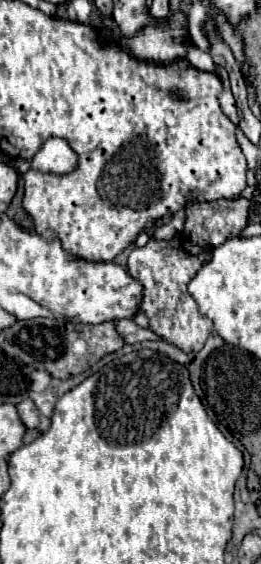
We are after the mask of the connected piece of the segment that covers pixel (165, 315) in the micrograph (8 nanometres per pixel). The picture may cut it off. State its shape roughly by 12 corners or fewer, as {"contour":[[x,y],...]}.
{"contour":[[150,240],[128,256],[150,330],[198,352],[212,320],[188,294],[210,250]]}

